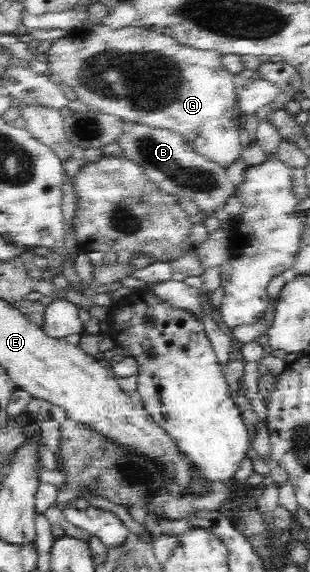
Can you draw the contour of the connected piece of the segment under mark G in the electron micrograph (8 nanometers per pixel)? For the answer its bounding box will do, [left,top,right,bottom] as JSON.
[46,24,242,166]

